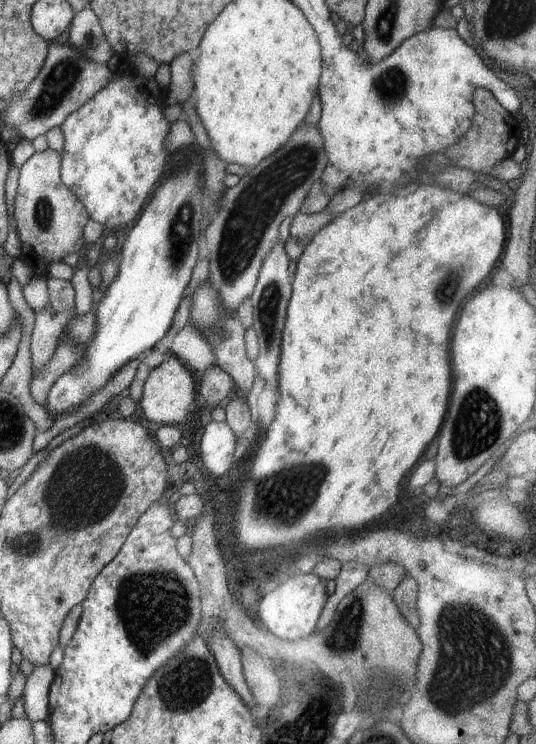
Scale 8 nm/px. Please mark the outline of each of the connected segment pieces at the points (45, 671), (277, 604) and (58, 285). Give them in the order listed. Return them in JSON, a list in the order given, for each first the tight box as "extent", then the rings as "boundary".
[{"extent":[24,665,55,721],"boundary":[[[36,665],[24,686],[24,709],[27,719],[44,721],[49,716],[49,690],[55,672],[48,665]]]},{"extent":[258,569,329,640],"boundary":[[[295,569],[289,577],[268,593],[263,593],[258,606],[258,622],[263,624],[276,638],[297,640],[316,632],[316,623],[329,595],[326,581],[314,573],[303,573]]]},{"extent":[31,279,76,374],"boundary":[[[47,279],[50,302],[36,313],[31,334],[33,374],[45,367],[53,357],[60,335],[76,314],[75,288],[72,281]]]}]

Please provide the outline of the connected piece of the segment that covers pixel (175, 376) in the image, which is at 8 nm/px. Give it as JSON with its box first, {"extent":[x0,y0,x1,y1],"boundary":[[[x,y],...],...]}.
{"extent":[138,356,197,425],"boundary":[[[172,356],[148,375],[141,399],[138,401],[142,407],[142,414],[158,424],[177,425],[188,416],[197,401],[196,388],[193,372],[178,357]]]}

